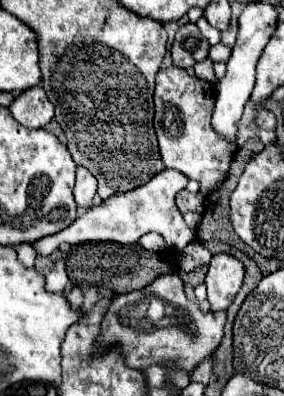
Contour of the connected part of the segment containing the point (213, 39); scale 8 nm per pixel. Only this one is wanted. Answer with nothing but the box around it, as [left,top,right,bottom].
[196,16,220,44]

